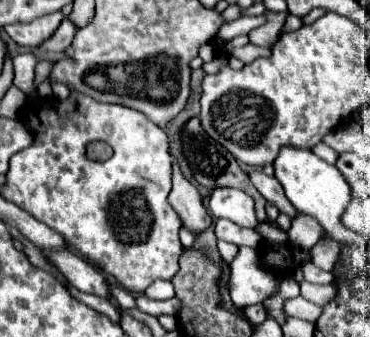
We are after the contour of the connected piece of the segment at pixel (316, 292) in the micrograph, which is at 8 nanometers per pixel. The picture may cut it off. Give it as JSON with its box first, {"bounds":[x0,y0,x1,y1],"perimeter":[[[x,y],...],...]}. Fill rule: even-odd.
{"bounds":[299,280,335,306],"perimeter":[[[303,280],[303,282],[299,282],[299,286],[301,286],[301,296],[307,298],[309,302],[319,304],[319,306],[325,306],[335,296],[335,284],[317,286],[317,284],[311,284],[311,282]]]}

